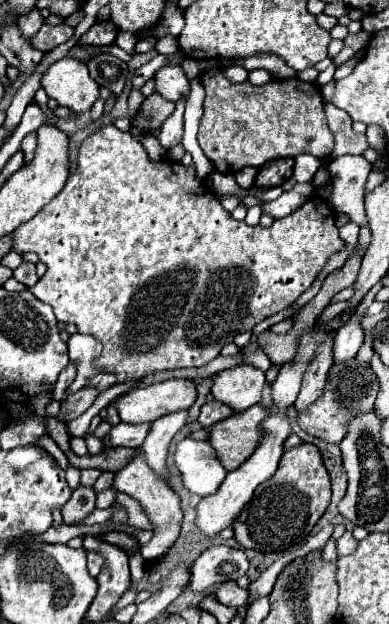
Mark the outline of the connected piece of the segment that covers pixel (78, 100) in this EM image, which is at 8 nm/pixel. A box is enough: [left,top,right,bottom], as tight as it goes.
[40,56,100,112]

